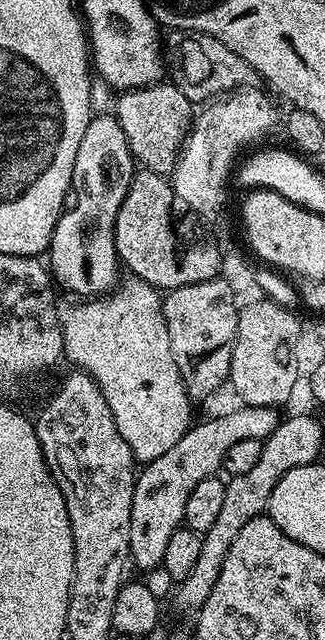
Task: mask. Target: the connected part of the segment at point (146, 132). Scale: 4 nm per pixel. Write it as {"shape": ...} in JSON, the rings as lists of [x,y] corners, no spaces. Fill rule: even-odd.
{"shape":[[[158,81],[149,87],[136,87],[120,92],[116,96],[115,107],[116,103],[115,118],[134,160],[144,170],[166,177],[172,176],[173,167],[177,164],[177,154],[181,152],[181,142],[193,121],[194,104],[183,97],[183,93],[179,93],[172,81]]]}

